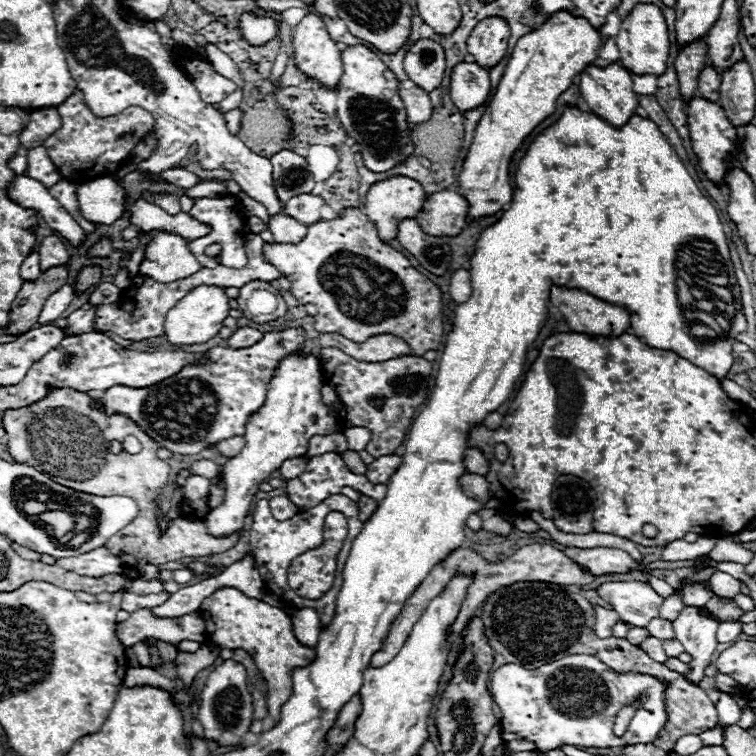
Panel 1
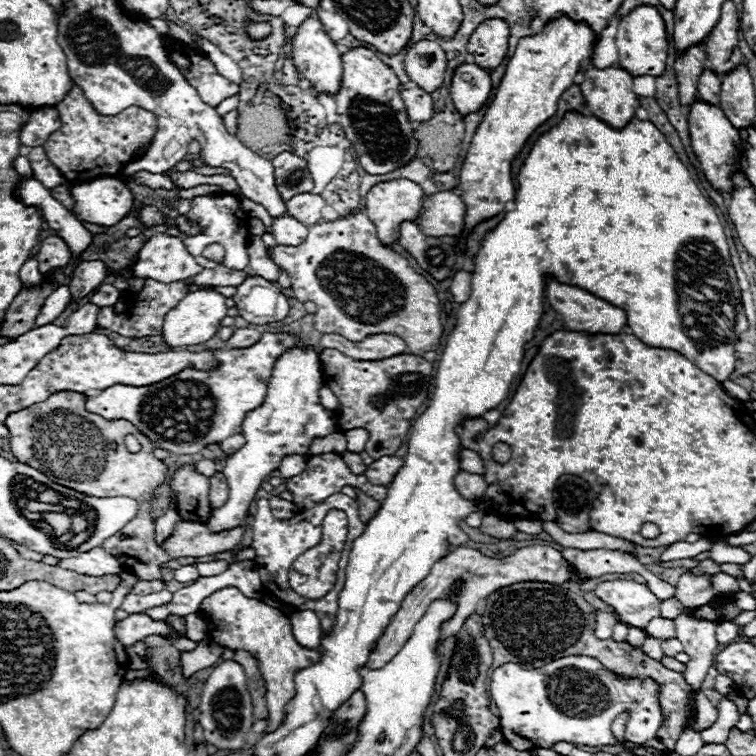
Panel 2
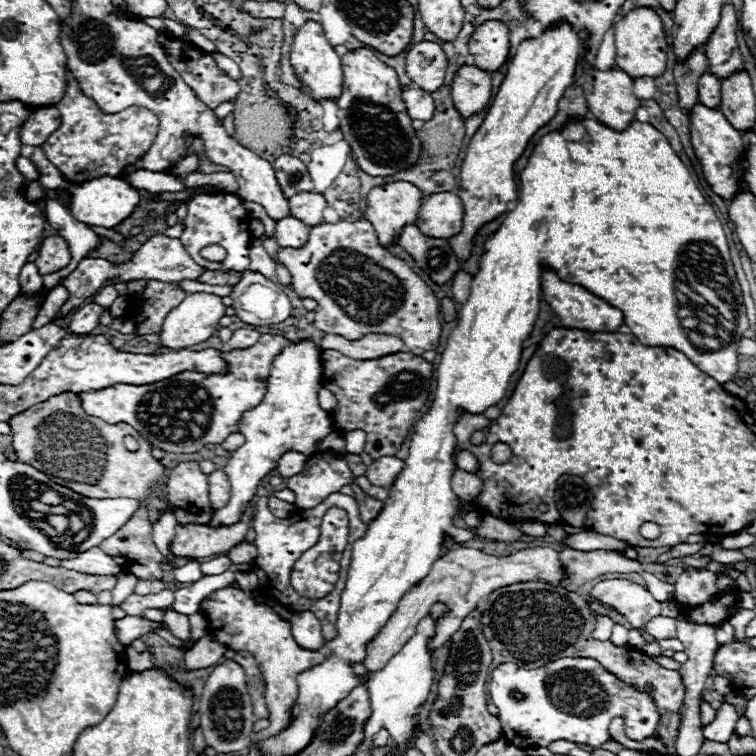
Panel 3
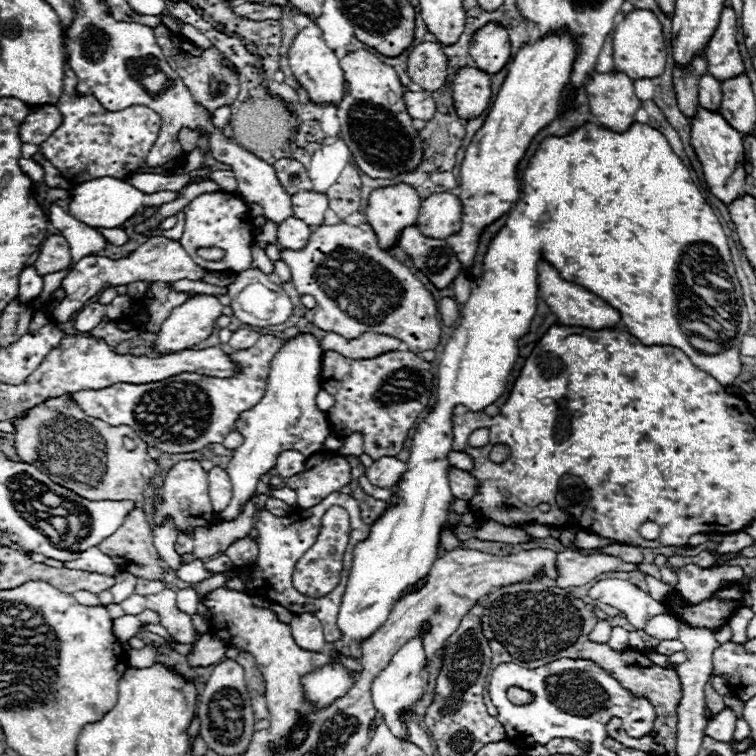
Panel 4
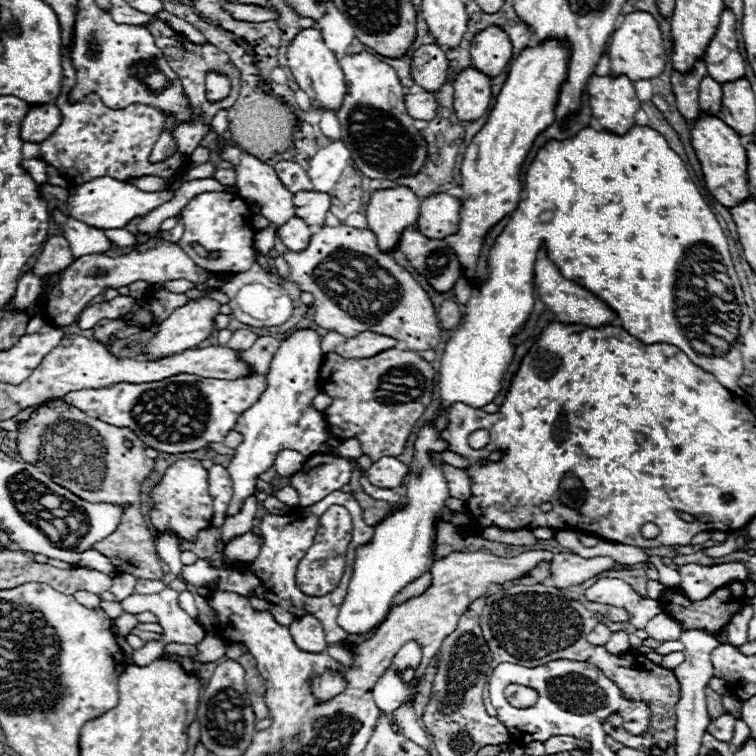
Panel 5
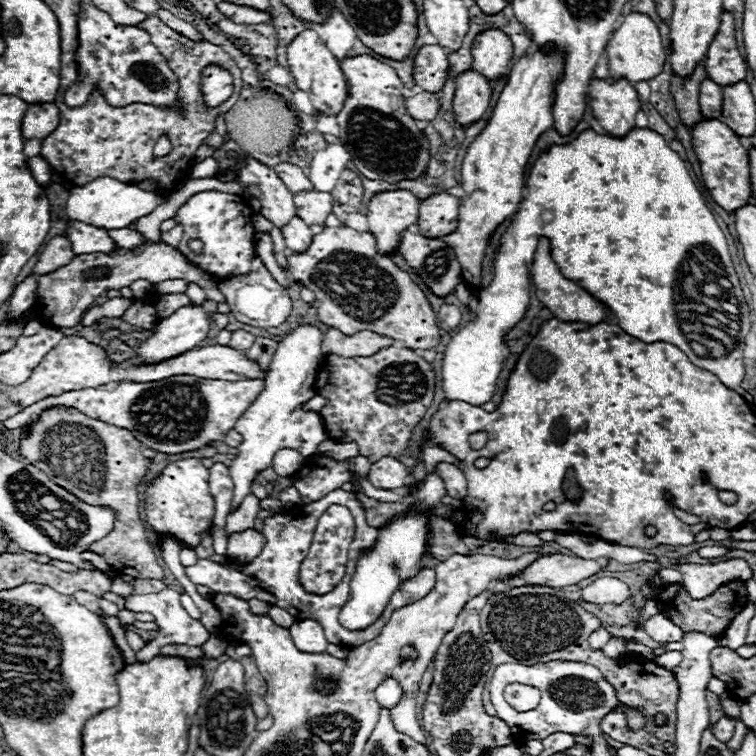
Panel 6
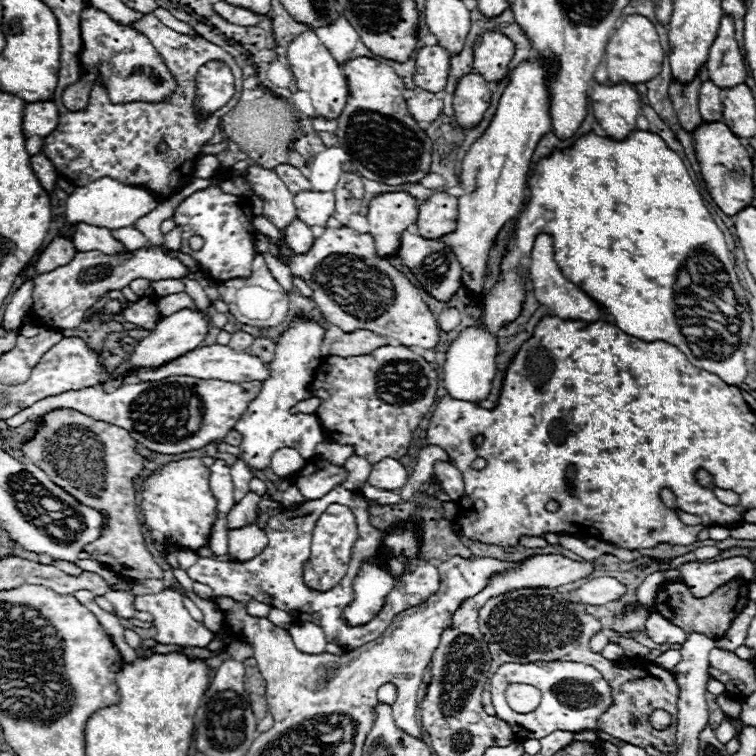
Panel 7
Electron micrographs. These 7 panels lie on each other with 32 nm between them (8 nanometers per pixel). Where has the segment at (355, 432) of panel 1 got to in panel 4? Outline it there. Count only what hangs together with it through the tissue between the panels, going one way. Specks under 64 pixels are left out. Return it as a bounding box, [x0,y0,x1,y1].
[338,434,364,456]

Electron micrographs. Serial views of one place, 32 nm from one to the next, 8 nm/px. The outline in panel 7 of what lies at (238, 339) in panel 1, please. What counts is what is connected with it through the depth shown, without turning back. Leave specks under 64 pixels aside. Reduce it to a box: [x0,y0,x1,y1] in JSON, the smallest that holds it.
[228,330,254,352]

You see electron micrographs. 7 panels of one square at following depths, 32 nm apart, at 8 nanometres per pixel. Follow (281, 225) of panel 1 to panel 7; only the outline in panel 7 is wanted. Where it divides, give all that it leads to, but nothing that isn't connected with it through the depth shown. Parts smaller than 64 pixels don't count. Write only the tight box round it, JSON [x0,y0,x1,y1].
[284,218,314,254]

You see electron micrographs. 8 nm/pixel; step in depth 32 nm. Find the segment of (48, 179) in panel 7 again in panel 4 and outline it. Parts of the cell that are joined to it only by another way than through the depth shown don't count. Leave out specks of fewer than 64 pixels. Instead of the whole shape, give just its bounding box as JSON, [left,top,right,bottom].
[20,158,44,182]

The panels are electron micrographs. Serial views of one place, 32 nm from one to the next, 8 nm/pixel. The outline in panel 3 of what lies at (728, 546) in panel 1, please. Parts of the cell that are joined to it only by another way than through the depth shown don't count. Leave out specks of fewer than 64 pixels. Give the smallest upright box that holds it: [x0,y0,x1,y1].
[712,544,746,564]

